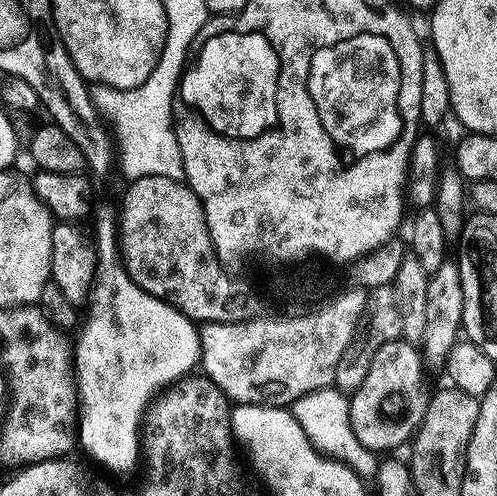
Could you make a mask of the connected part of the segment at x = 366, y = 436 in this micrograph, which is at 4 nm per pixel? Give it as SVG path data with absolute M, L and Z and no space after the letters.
M404 339L391 341L380 347L377 352L377 367L381 376L377 381L382 388L372 395L370 401L355 401L351 412L351 426L355 434L361 439L361 447L365 447L376 455L387 455L398 445L403 445L416 436L417 430L423 423L423 416L427 414L429 396L427 397L427 381L423 378L423 357L416 346Z

